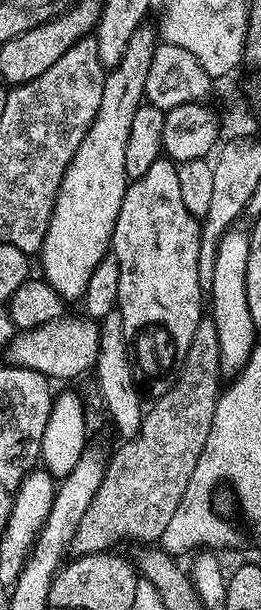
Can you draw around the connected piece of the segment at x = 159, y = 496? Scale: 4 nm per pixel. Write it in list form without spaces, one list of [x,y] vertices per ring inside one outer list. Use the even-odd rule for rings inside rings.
[[[203,317],[195,337],[191,337],[191,349],[187,349],[181,374],[172,389],[152,400],[153,408],[146,410],[141,431],[135,438],[122,442],[113,459],[111,455],[108,460],[103,481],[73,534],[74,556],[108,552],[124,539],[134,539],[137,545],[149,545],[159,539],[183,501],[195,463],[207,442],[222,387],[215,321]]]

